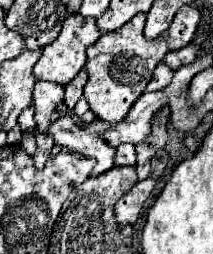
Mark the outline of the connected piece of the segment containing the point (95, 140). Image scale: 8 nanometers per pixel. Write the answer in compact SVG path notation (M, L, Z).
M60 116L56 122L50 124L48 134L54 136L58 146L70 152L78 152L84 158L94 158L96 166L92 170L92 176L102 174L114 166L116 150L106 146L106 142L100 140L98 134L92 134L88 132L88 128L80 126L72 116Z

